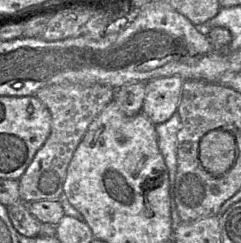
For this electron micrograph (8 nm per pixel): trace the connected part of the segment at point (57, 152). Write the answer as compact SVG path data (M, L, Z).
M54 84L40 88L35 96L51 113L50 134L18 179L21 201L57 200L63 193L67 168L90 123L113 100L114 88L105 84Z

